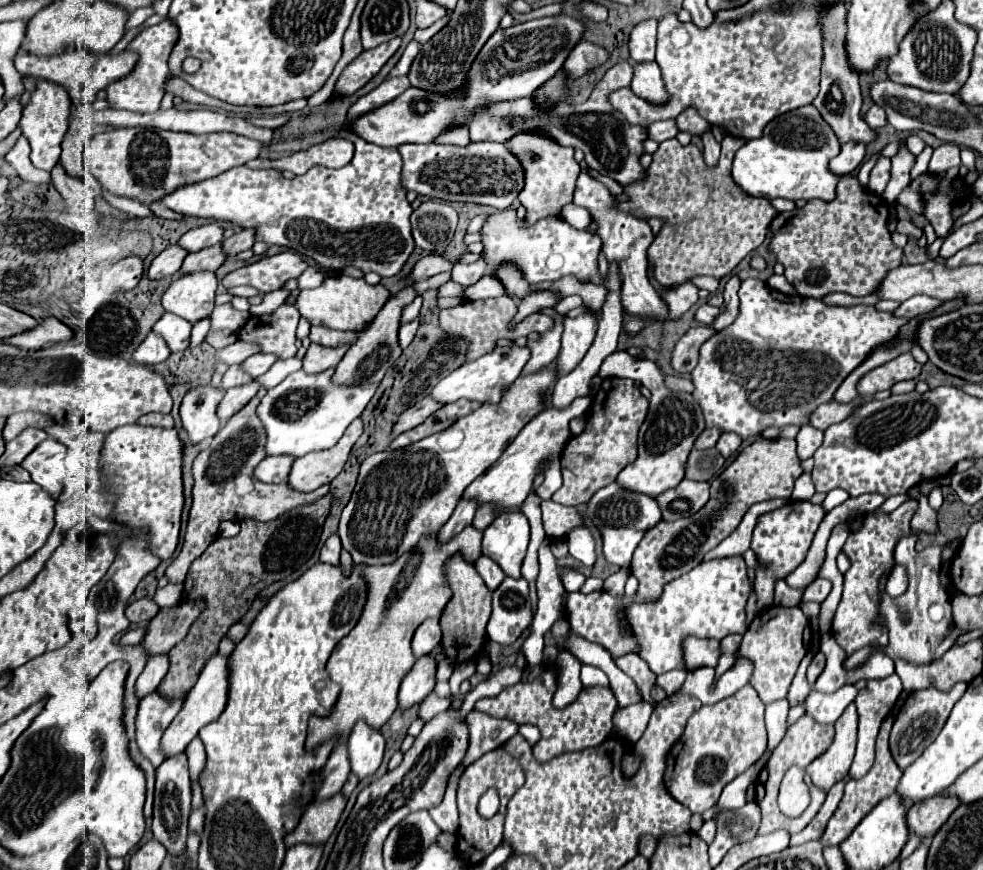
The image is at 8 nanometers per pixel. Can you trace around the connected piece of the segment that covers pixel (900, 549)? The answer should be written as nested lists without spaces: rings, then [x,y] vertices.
[[[905,538],[899,542],[895,550],[895,562],[903,564],[903,568],[907,570],[909,588],[899,598],[887,598],[887,602],[881,602],[881,620],[889,628],[889,644],[881,648],[865,648],[848,656],[844,662],[847,670],[859,668],[866,663],[873,650],[879,650],[893,660],[905,660],[923,666],[933,660],[939,660],[954,645],[955,640],[966,633],[960,628],[953,628],[953,632],[947,630],[953,616],[951,616],[951,598],[947,590],[943,590],[939,584],[941,546],[915,552],[915,538]]]

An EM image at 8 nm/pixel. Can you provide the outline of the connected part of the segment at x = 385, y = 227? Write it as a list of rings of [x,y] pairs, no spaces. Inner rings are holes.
[[[407,76],[387,78],[373,92],[359,98],[349,108],[347,118],[345,118],[344,135],[354,144],[355,156],[345,168],[329,170],[325,166],[313,166],[309,172],[301,176],[283,178],[279,170],[251,170],[245,166],[237,166],[219,174],[217,178],[209,178],[207,182],[199,182],[195,186],[185,186],[183,190],[175,190],[175,194],[167,194],[167,198],[163,198],[163,204],[179,214],[219,220],[225,224],[233,224],[239,230],[253,228],[257,240],[289,248],[305,258],[313,258],[317,264],[327,266],[327,268],[343,270],[347,266],[355,266],[363,274],[377,272],[379,276],[395,276],[399,274],[399,270],[403,268],[405,260],[409,258],[415,246],[411,238],[411,224],[409,224],[409,216],[413,210],[405,198],[405,192],[397,188],[401,158],[395,148],[379,148],[375,144],[369,144],[347,127],[355,118],[391,102],[393,98],[403,94],[409,86],[411,84]]]

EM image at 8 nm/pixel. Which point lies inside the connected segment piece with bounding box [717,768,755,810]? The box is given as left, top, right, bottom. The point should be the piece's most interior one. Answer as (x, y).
(733, 796)

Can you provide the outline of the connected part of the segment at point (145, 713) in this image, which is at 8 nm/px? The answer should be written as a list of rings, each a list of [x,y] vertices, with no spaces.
[[[151,692],[151,696],[139,702],[135,716],[135,740],[141,754],[155,768],[163,762],[163,754],[159,750],[159,738],[163,730],[171,724],[171,718],[175,718],[175,712],[179,712],[181,702],[183,698],[175,702],[163,700],[159,692]]]

